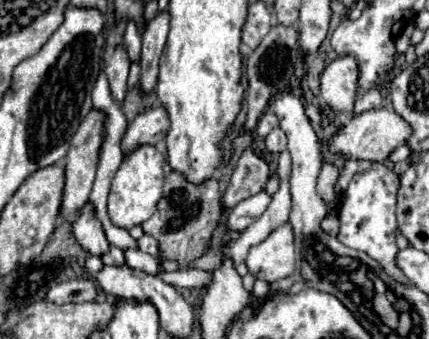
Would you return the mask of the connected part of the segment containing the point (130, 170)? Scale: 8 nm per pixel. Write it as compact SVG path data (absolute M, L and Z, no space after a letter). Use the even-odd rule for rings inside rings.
M140 145L132 153L128 153L114 175L110 195L108 195L108 215L116 227L132 229L134 225L142 225L156 211L156 203L162 197L164 155L156 151L152 145Z

